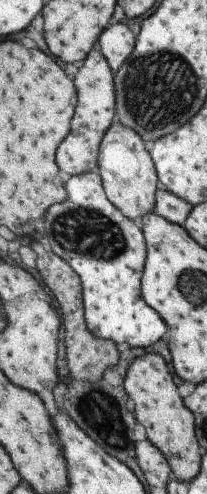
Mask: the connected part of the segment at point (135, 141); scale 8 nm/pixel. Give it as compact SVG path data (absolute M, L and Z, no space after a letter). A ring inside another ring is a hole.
M115 121L105 131L98 152L96 171L102 178L106 197L127 218L138 222L144 214L154 210L156 192L160 187L158 174L150 155L149 145L133 128Z

